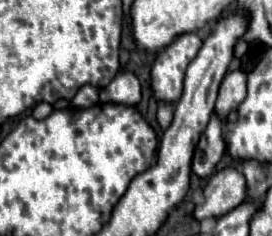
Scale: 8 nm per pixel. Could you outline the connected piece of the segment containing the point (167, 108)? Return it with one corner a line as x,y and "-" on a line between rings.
163,100
163,104
159,104
159,112
157,112
157,122
159,122
159,126
165,130
165,128
169,126
171,118
173,118
173,104
167,102
167,100

